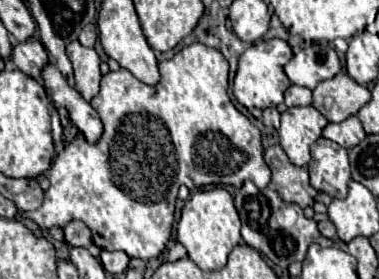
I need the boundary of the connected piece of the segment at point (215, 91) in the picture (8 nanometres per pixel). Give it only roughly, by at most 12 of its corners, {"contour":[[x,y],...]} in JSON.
{"contour":[[191,44],[157,86],[123,68],[105,124],[49,170],[39,228],[83,220],[149,260],[179,186],[269,184],[223,54]]}

